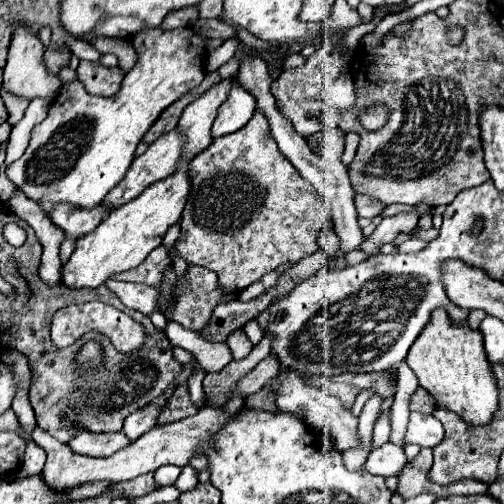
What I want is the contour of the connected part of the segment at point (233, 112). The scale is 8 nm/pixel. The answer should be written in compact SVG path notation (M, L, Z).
M234 80L226 102L218 108L218 116L212 126L212 136L218 138L240 130L244 124L248 124L254 110L256 110L254 94Z

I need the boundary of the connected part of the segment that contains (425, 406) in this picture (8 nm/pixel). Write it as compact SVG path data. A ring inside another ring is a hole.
M418 388L412 396L412 402L410 402L410 410L416 410L416 412L424 412L424 414L432 414L432 410L436 408L436 402L434 398L424 390L424 388Z

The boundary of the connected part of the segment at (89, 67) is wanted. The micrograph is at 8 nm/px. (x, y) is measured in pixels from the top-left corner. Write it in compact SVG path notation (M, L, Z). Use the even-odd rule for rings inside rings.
M80 60L78 64L78 78L84 84L84 88L90 94L100 94L100 96L112 96L118 92L120 82L124 78L124 72L116 68L106 68L100 62L86 62Z

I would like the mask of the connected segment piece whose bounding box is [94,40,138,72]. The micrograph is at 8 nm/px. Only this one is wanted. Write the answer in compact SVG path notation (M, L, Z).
M96 40L94 48L98 48L102 54L106 52L112 52L118 56L118 66L128 72L134 68L138 56L136 56L136 50L132 46L130 40Z

